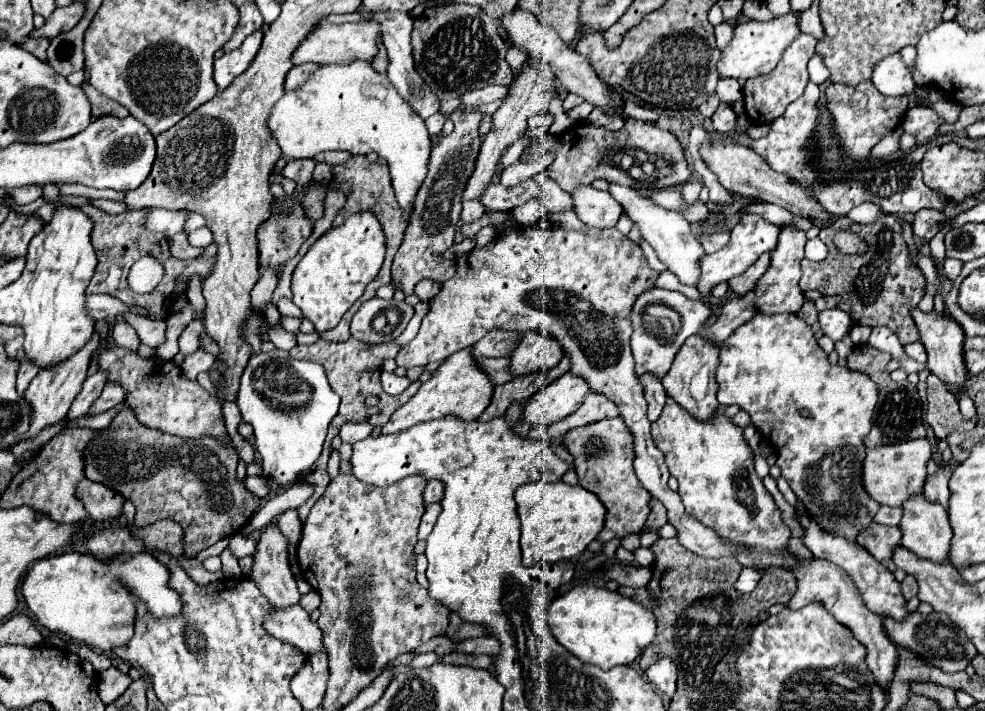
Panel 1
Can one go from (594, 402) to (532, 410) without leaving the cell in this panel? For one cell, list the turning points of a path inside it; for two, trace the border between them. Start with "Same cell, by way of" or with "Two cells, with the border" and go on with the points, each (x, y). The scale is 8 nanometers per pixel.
Two cells, with the border (548, 427), (576, 412), (581, 407), (581, 404), (583, 404), (584, 397), (590, 392), (590, 389)

